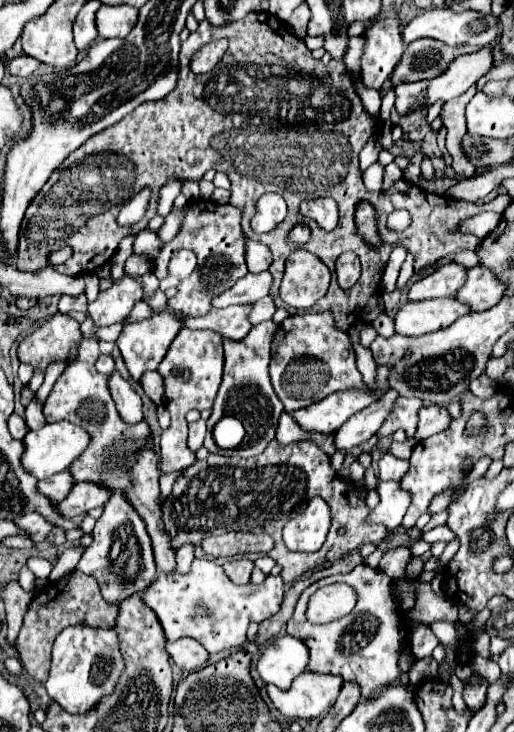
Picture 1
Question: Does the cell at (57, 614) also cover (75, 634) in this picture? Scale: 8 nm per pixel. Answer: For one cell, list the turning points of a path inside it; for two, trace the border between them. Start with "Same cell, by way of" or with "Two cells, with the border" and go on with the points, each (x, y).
Two cells, with the border (44, 684), (48, 679), (50, 671), (52, 648), (55, 639), (65, 627), (86, 623), (91, 627), (101, 629), (114, 628)

